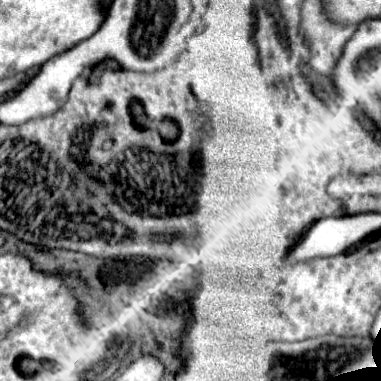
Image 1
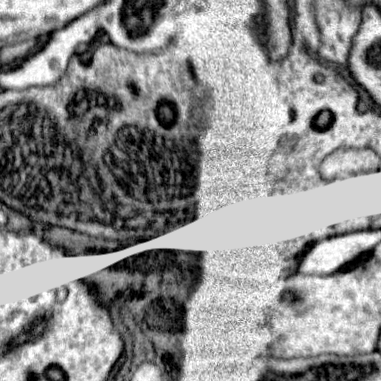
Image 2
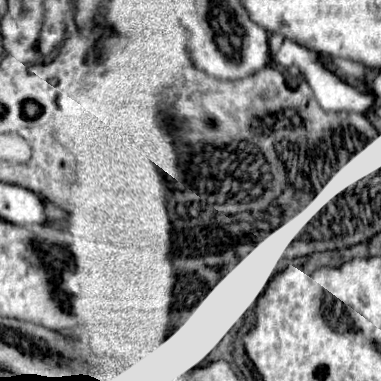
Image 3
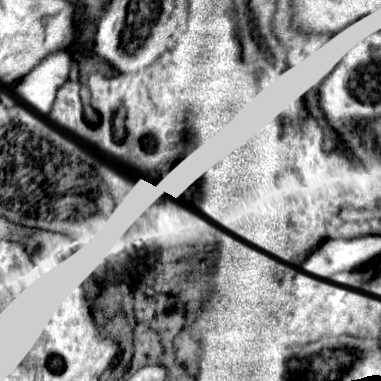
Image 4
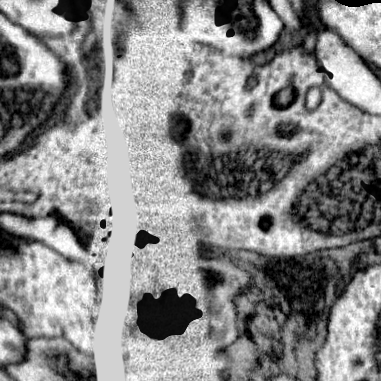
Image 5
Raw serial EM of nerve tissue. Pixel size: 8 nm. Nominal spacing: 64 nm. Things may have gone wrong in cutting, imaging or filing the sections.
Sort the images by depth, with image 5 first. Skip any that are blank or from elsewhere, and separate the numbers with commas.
5, 4, 1, 2, 3

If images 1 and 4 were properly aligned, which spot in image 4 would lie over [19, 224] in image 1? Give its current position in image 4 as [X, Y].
[18, 205]

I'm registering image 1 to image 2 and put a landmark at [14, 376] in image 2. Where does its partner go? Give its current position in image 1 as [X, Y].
[5, 367]

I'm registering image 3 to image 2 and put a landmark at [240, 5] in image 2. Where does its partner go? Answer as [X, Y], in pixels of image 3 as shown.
[134, 15]

